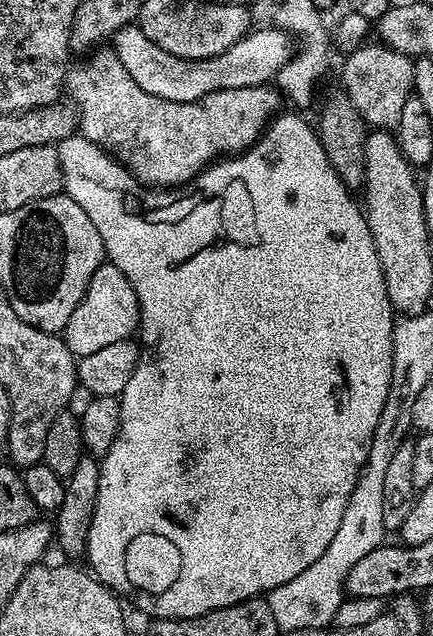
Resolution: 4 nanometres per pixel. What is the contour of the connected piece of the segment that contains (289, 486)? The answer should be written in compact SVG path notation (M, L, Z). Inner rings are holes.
M278 114L265 128L260 139L248 151L234 154L232 157L218 158L182 186L172 189L149 189L144 192L146 195L141 195L142 184L138 183L135 176L130 175L125 166L118 163L99 145L87 141L87 137L83 137L79 133L72 135L56 144L56 149L61 172L65 178L64 194L70 195L75 201L75 205L79 205L79 209L83 209L83 213L87 213L87 217L91 217L91 225L95 225L95 229L99 229L99 237L105 243L108 262L117 266L127 277L127 281L131 281L141 306L141 322L139 324L141 339L139 338L139 343L145 349L153 347L153 352L150 355L148 352L142 358L141 362L137 364L137 368L131 373L127 385L121 390L119 433L115 437L115 445L111 445L111 449L100 460L99 489L95 501L95 513L89 526L87 560L89 559L90 565L88 564L88 566L91 568L92 574L102 583L112 585L114 588L122 587L126 595L124 598L126 600L128 600L127 598L133 599L134 605L139 610L146 611L153 619L190 619L220 607L235 605L244 599L264 596L266 593L274 591L279 585L291 581L291 577L299 577L299 573L303 573L303 569L307 569L307 565L315 565L315 561L319 561L319 557L323 557L323 549L327 549L327 545L331 545L331 540L335 538L335 532L338 531L339 525L343 521L347 501L351 501L351 493L355 489L357 479L365 470L367 453L371 449L371 441L375 437L375 429L379 425L379 417L383 413L383 405L387 401L387 389L391 385L391 365L393 364L395 312L387 297L385 274L379 265L379 253L375 253L375 241L371 241L371 229L365 220L362 204L358 200L357 203L353 200L354 192L345 186L339 173L335 173L335 169L331 169L331 161L327 161L327 153L323 149L314 124L310 120L308 123L307 120L300 119L297 115Z

